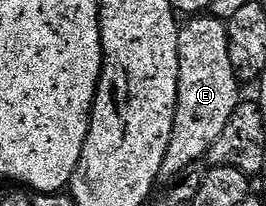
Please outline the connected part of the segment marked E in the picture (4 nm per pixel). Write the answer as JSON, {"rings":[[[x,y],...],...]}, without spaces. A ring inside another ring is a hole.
{"rings":[[[192,16],[187,21],[180,26],[178,96],[174,128],[170,132],[170,144],[160,169],[160,178],[164,180],[174,177],[182,172],[182,168],[201,161],[207,155],[208,149],[214,140],[218,140],[218,136],[222,136],[222,128],[226,128],[230,116],[242,101],[242,86],[230,64],[227,25],[215,16]]]}

